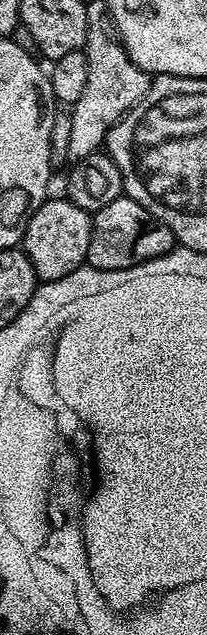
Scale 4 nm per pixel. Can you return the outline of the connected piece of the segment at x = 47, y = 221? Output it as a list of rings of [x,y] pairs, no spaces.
[[[48,198],[29,218],[21,241],[23,253],[29,258],[36,277],[40,281],[65,278],[65,274],[80,271],[87,264],[92,213],[74,204],[69,198]]]

